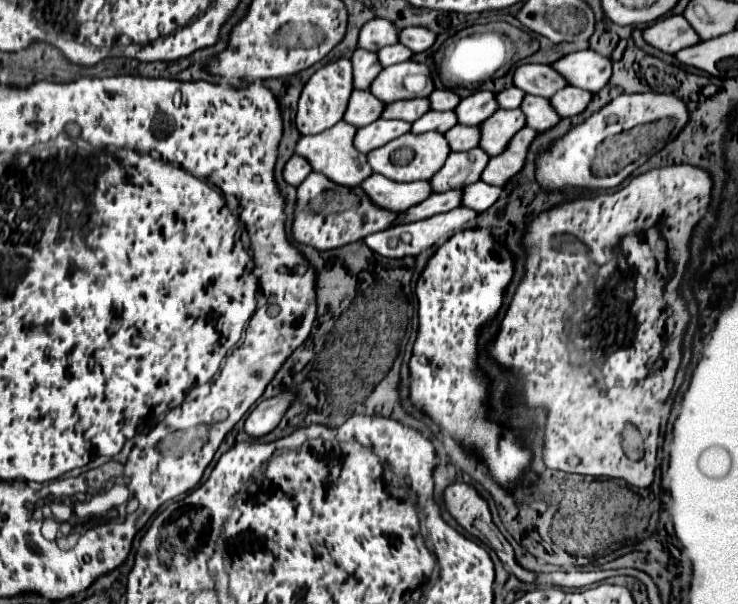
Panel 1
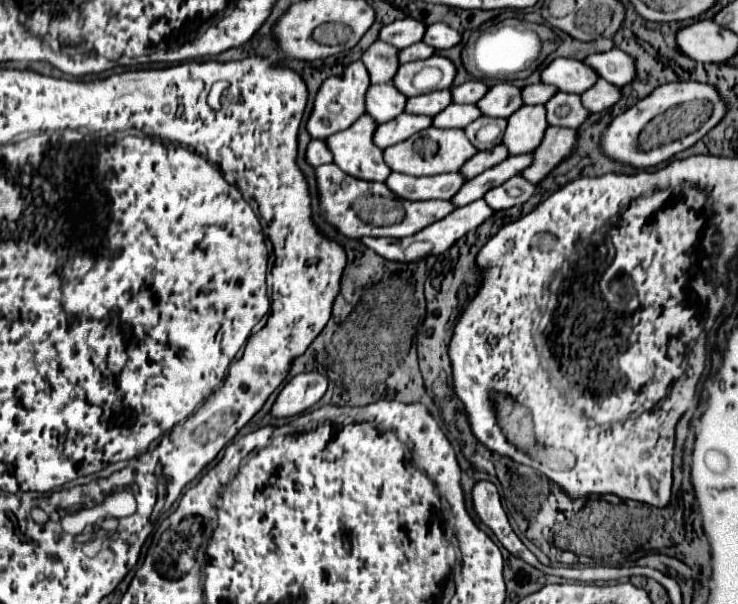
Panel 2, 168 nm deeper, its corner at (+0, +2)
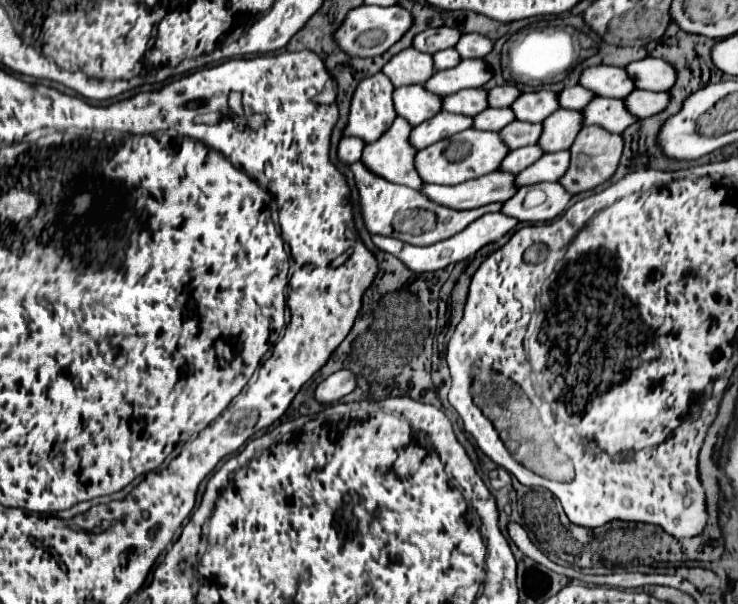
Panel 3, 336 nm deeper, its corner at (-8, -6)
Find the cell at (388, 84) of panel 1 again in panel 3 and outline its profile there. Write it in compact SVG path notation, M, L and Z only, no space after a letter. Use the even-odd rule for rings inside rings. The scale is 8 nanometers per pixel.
M464 59L460 65L452 67L448 71L436 71L426 81L426 89L446 97L460 89L482 87L490 79L492 79L492 71L484 59Z

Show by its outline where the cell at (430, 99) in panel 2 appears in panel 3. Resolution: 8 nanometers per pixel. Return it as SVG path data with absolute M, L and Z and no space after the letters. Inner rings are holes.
M484 87L462 89L454 95L444 97L444 111L450 111L450 113L464 113L474 117L484 109L488 109L488 91Z

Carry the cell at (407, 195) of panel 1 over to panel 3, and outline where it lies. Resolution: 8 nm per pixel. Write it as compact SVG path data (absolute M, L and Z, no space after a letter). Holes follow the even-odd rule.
M496 171L464 185L424 185L422 193L428 193L432 201L452 209L476 209L494 201L508 201L518 191L516 175L508 171Z

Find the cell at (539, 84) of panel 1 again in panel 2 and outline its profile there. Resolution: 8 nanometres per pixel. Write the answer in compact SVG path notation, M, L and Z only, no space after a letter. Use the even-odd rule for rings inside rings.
M554 59L548 67L540 71L540 81L546 85L554 85L564 93L584 93L584 89L596 83L596 73L586 69L582 61L576 59Z

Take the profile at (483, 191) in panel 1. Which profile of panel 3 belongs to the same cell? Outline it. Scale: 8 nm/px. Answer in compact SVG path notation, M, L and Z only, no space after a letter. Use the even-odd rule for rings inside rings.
M538 183L538 185L528 185L528 187L522 187L516 197L512 197L512 201L506 201L504 203L504 209L502 213L508 213L510 217L516 217L518 221L528 221L528 223L540 223L540 221L550 221L558 215L562 215L568 207L570 207L570 199L572 199L572 193L568 193L564 189L562 183ZM532 189L542 189L546 193L546 201L538 207L532 207L532 209L524 209L522 203L524 203L524 197L528 191Z

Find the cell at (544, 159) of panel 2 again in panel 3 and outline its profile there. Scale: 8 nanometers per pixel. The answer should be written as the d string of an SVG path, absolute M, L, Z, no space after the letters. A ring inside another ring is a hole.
M588 125L580 131L580 137L576 139L576 143L570 149L572 149L572 165L570 165L568 173L560 179L560 183L566 185L566 189L570 193L582 193L582 191L590 191L590 189L602 185L604 181L612 179L612 175L618 169L620 157L622 157L624 137L620 133L610 133L600 125Z

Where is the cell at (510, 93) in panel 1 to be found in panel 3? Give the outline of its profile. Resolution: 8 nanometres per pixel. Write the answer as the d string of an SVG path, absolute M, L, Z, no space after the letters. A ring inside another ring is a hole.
M576 85L576 87L564 89L560 93L560 105L566 109L584 109L594 97L596 97L596 93L592 93L590 89Z

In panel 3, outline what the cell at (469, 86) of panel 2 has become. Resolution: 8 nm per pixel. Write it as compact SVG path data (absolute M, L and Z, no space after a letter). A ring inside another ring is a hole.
M502 85L502 87L494 87L488 93L488 103L490 107L510 107L512 101L516 101L520 97L520 89L516 85Z

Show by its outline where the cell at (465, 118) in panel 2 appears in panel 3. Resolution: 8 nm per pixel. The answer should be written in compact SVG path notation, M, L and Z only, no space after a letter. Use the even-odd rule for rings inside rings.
M510 107L486 109L484 113L474 117L474 129L480 129L480 131L500 131L508 123L512 123L514 119L516 119L516 115L514 115L514 111Z

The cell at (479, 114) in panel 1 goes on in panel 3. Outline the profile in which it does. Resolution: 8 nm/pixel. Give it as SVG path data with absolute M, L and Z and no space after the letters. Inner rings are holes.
M546 89L534 91L534 93L524 93L512 103L512 109L516 113L516 119L520 119L520 121L542 123L556 109L560 109L558 93L546 91Z

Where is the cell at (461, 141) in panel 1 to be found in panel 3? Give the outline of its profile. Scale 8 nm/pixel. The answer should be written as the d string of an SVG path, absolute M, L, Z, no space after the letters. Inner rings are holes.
M512 121L510 125L506 125L500 135L504 137L504 141L508 141L510 149L518 149L524 145L534 145L538 143L540 135L542 135L542 125L540 123L524 123L524 121Z

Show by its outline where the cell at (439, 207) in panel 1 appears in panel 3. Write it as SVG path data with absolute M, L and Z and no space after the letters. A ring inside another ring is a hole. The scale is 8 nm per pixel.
M570 151L546 153L532 169L524 169L520 175L520 185L534 185L542 181L558 181L570 167Z

